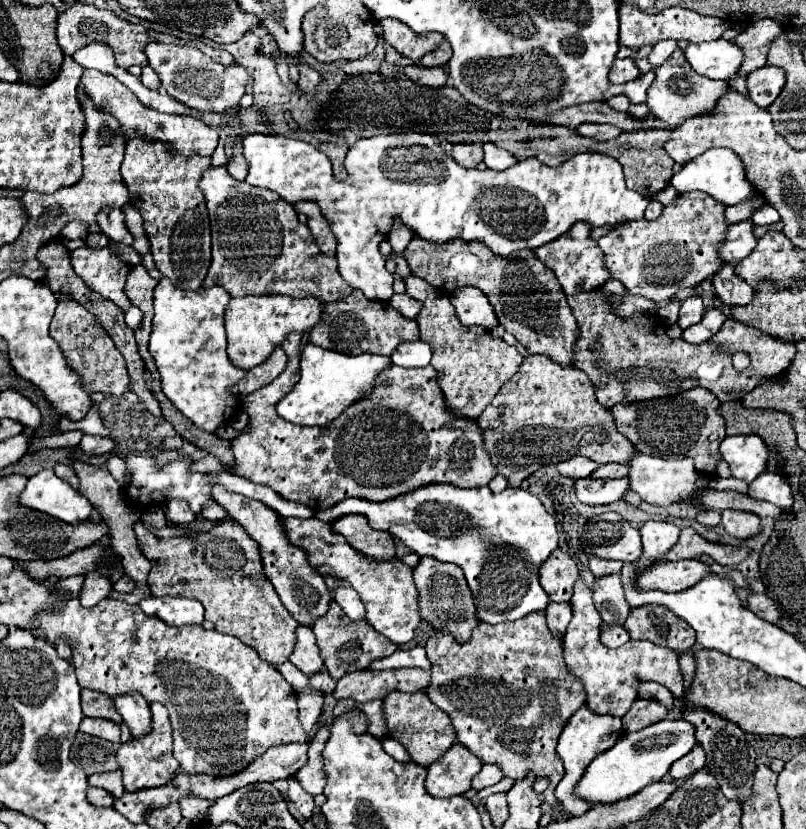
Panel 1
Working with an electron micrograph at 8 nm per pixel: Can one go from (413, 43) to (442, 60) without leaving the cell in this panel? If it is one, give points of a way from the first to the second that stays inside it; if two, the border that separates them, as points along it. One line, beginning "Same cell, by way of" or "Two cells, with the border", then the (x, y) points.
Two cells, with the border (420, 61), (425, 55), (428, 55), (428, 52), (432, 52), (432, 50), (439, 48), (440, 44), (443, 43), (445, 39)

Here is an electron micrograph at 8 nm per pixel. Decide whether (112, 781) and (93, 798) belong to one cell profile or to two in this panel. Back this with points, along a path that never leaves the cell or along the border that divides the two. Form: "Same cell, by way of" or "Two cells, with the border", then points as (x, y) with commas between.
Two cells, with the border (89, 785), (104, 788), (104, 790), (108, 791), (115, 799)

